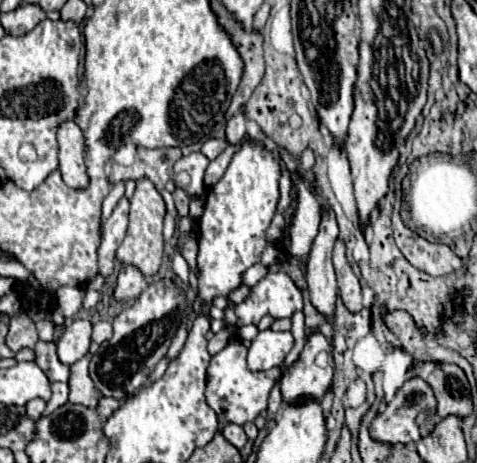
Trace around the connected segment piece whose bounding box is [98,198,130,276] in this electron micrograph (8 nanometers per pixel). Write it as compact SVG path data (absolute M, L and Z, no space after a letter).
M122 198L112 212L112 216L104 222L102 226L102 240L98 248L98 264L100 264L100 274L110 276L112 274L112 264L114 264L114 254L118 244L122 242L128 226L128 208L130 202L128 198Z

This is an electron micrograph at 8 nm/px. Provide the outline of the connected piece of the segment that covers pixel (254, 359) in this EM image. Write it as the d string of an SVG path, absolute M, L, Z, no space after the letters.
M258 332L258 336L252 340L252 346L248 348L248 368L256 372L282 366L292 346L294 338L290 332Z

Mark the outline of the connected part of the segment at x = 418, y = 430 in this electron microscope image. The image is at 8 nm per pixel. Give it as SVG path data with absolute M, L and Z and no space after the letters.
M410 378L396 392L394 400L386 406L386 410L374 418L370 426L370 436L386 444L410 444L430 434L434 424L436 424L436 398L432 388L422 378Z

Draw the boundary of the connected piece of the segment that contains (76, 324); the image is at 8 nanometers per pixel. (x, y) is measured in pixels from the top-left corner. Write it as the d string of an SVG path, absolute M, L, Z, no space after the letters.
M74 320L70 326L66 326L60 340L56 342L60 362L68 366L78 362L90 348L90 334L92 326L88 320Z

